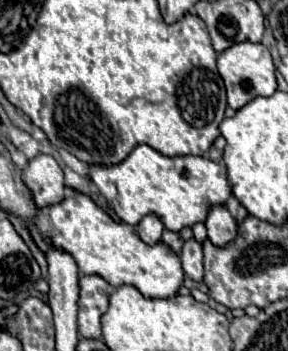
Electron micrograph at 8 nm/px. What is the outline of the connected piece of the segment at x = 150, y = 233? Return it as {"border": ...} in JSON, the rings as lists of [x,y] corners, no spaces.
{"border":[[[147,215],[147,217],[143,217],[143,221],[137,225],[137,233],[139,233],[141,241],[145,241],[147,245],[155,245],[155,243],[161,241],[163,223],[161,223],[155,215]]]}

